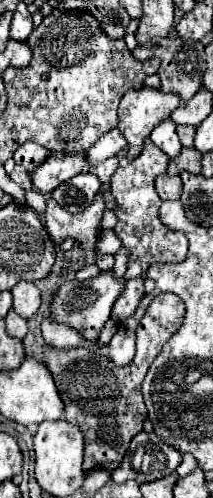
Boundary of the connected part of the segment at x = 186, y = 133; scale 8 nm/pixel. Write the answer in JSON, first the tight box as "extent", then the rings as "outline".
{"extent":[177,125,195,147],"outline":[[[177,125],[177,135],[183,147],[193,147],[193,137],[195,137],[195,127],[191,125]]]}

